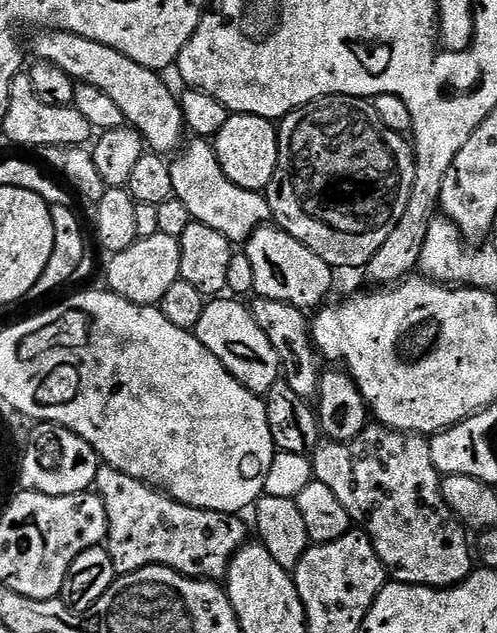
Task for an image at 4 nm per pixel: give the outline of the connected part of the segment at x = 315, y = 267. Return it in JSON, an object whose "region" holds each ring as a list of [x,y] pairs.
{"region":[[[260,226],[259,230],[247,239],[245,252],[253,264],[254,293],[258,297],[293,304],[304,312],[314,311],[330,299],[327,297],[331,294],[336,271],[329,264],[325,264],[325,260],[321,260],[317,252],[309,252],[305,244],[293,240],[293,236],[289,236],[278,226]]]}

